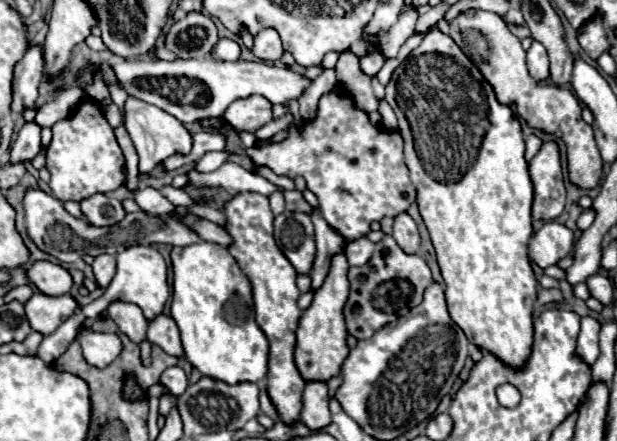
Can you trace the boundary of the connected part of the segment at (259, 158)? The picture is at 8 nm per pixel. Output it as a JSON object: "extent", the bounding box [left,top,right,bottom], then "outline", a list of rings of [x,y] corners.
{"extent":[246,85,416,243],"outline":[[[340,85],[330,93],[322,95],[314,119],[304,121],[302,125],[292,123],[288,127],[288,137],[284,141],[280,143],[268,141],[262,147],[254,145],[246,149],[246,155],[256,165],[270,167],[276,175],[286,175],[290,179],[302,175],[306,179],[308,189],[318,197],[322,217],[338,235],[344,237],[346,243],[364,237],[370,231],[372,221],[380,221],[382,217],[396,217],[398,213],[404,213],[416,199],[416,189],[410,181],[410,171],[404,163],[400,133],[394,131],[394,137],[380,137],[380,129],[376,129],[370,123],[368,115],[362,109],[356,109],[354,99]]]}

